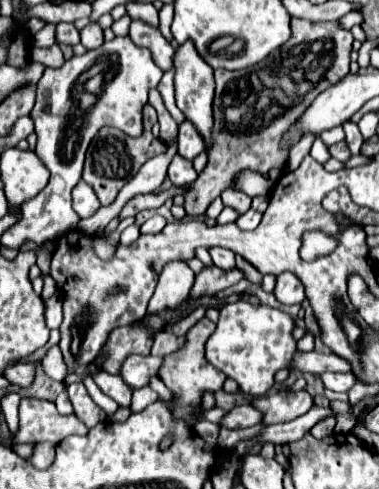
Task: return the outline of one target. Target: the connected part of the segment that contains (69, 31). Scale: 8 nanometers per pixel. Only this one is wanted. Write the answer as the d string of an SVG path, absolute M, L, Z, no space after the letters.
M62 22L62 24L56 26L56 42L58 44L70 44L70 46L74 46L74 44L80 42L80 32L76 30L74 24Z

